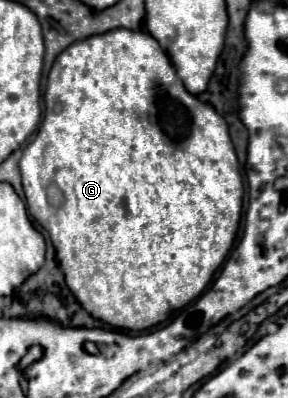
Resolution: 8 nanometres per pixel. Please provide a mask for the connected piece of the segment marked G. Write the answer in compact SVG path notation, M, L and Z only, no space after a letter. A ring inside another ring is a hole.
M112 29L110 33L92 35L88 39L74 41L68 49L64 49L48 73L44 105L46 105L44 121L32 143L28 143L26 149L23 149L20 159L20 174L23 190L26 193L28 213L37 224L42 225L50 233L52 245L56 247L60 269L66 275L66 285L70 287L70 291L76 295L80 305L92 317L118 329L130 329L130 331L150 329L158 325L160 321L164 321L172 311L178 311L186 307L190 301L198 299L210 286L214 273L222 267L232 249L238 223L240 223L240 213L242 213L244 185L242 185L242 177L238 171L238 159L236 159L236 151L228 135L226 121L216 113L212 105L194 101L194 95L184 89L182 81L176 77L176 71L170 59L160 49L158 41L150 37L148 31L130 31L130 29ZM162 95L170 95L178 101L186 101L186 109L194 113L190 133L180 141L174 141L166 133L162 133L162 127L158 125L158 99ZM206 153L212 153L214 157L210 159ZM198 217L200 221L204 221L204 227L200 229L194 227L194 221L198 221Z

